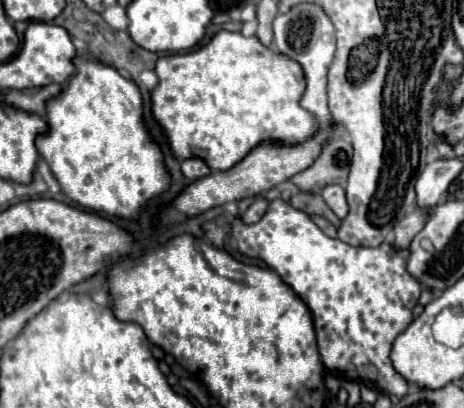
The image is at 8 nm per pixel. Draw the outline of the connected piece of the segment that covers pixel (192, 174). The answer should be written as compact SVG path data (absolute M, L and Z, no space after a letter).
M187 158L187 160L183 160L181 170L183 170L183 174L189 180L199 180L199 178L205 178L205 176L211 174L211 168L201 158Z

